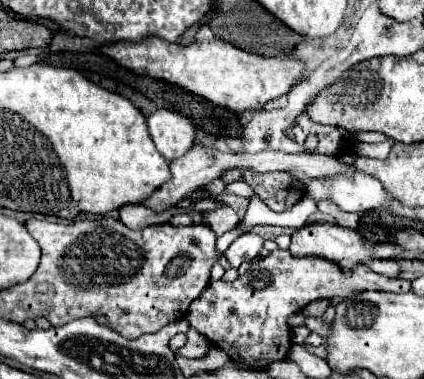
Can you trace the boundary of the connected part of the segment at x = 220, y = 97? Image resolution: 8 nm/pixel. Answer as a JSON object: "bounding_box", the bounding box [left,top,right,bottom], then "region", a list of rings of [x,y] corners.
{"bounding_box":[101,37,305,113],"region":[[[147,37],[139,43],[119,41],[113,45],[105,45],[101,51],[109,55],[113,61],[117,61],[119,65],[135,73],[175,83],[183,87],[185,91],[191,91],[235,113],[263,111],[269,101],[287,95],[291,87],[299,81],[305,69],[305,63],[295,59],[293,55],[261,57],[261,55],[237,49],[223,39],[177,45],[177,43],[167,43],[159,37]]]}

